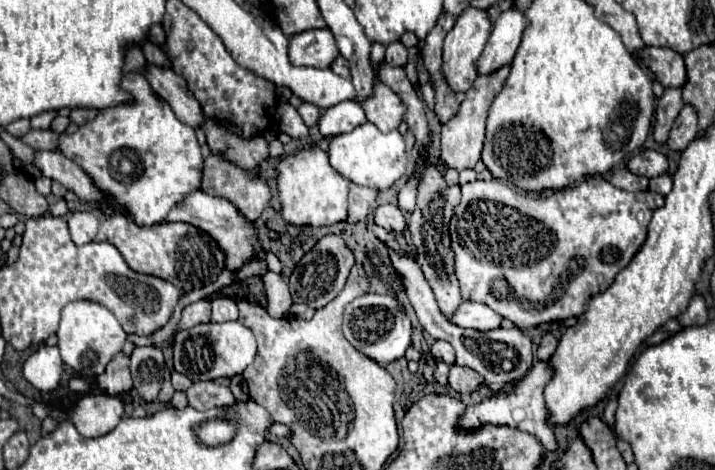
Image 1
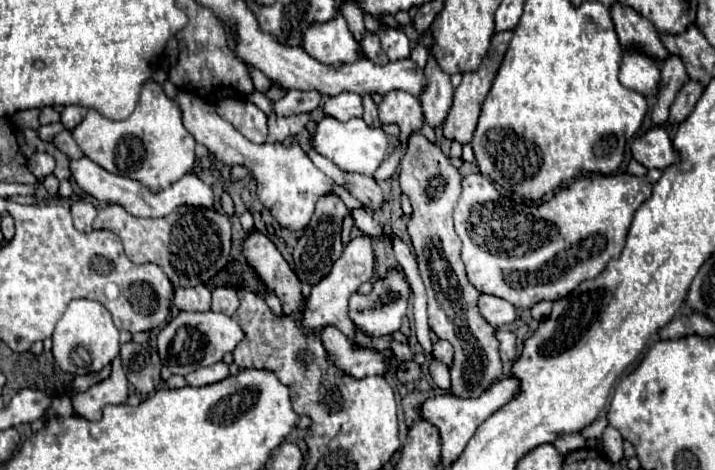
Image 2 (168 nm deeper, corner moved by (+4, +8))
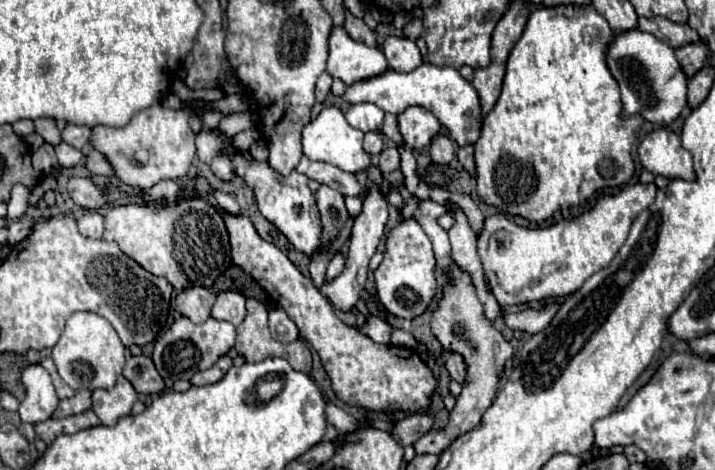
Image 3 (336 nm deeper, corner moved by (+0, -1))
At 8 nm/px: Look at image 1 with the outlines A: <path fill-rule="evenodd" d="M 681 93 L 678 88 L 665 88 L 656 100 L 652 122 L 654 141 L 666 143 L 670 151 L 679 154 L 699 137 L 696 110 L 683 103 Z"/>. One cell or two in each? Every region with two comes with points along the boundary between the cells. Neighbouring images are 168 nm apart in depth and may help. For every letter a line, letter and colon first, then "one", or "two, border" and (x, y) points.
A: two, border (685, 105), (673, 121), (666, 139), (667, 143)

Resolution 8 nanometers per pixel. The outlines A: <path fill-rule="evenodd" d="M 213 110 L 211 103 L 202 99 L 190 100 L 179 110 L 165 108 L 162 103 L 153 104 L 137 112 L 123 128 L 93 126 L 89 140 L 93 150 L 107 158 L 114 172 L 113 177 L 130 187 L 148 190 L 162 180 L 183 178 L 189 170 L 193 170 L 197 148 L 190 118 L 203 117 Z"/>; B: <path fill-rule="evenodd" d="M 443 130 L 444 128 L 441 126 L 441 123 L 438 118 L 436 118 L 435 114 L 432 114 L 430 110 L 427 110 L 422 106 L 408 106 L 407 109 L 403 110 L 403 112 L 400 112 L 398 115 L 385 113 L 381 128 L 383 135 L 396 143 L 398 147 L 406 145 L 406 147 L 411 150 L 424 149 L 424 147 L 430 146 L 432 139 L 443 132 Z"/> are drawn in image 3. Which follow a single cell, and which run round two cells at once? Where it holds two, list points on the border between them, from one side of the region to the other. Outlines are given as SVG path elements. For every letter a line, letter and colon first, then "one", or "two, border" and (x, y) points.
A: one
B: two, border (397, 115), (396, 127), (405, 144)

